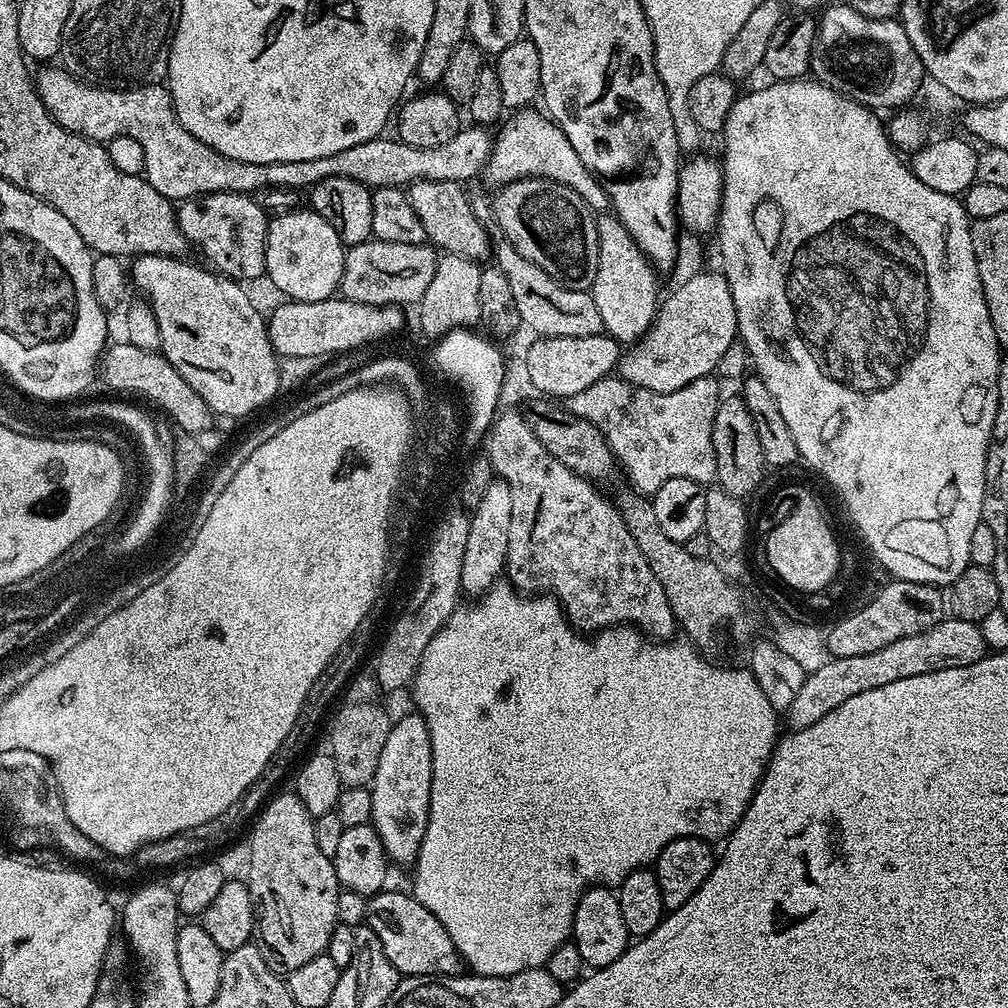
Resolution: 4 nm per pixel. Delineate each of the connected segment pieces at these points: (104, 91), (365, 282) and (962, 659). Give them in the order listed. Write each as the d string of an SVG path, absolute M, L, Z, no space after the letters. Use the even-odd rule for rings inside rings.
M48 66L41 76L35 77L36 93L52 116L66 130L88 140L107 142L119 136L129 136L142 145L146 153L143 175L165 198L173 202L189 200L215 192L259 194L269 188L295 188L310 190L326 178L350 178L365 184L370 190L378 188L404 188L416 180L458 182L464 184L479 177L488 163L494 136L487 127L461 127L446 146L419 148L404 144L399 138L367 140L350 150L338 150L326 158L306 158L302 162L238 162L226 158L218 150L206 146L178 118L172 96L163 83L102 88L77 80L63 67Z
M367 240L365 244L353 244L345 251L344 269L340 279L339 295L345 300L353 300L381 308L384 304L393 306L419 305L426 286L434 279L438 252L433 245L407 244L406 242L382 242Z
M945 618L930 626L930 630L922 630L922 634L898 638L898 642L890 642L890 646L882 646L882 650L873 650L871 654L854 654L854 658L829 658L826 666L818 666L818 670L807 673L802 688L786 711L788 728L799 730L814 726L818 718L826 718L830 710L838 710L838 706L842 706L846 698L854 698L854 694L878 690L878 686L886 686L902 678L914 678L918 674L970 666L985 654L986 645L978 624Z

